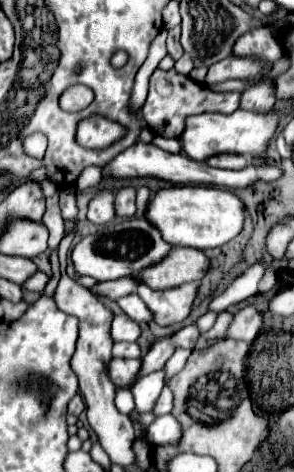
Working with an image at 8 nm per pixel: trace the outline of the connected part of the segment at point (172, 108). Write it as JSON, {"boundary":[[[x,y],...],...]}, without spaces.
{"boundary":[[[155,69],[149,83],[149,97],[141,109],[141,117],[155,135],[171,139],[183,133],[183,117],[205,113],[205,111],[233,113],[239,109],[239,101],[241,101],[241,91],[215,93],[207,85],[191,81],[187,75],[179,75],[175,69],[169,69],[169,71]]]}

